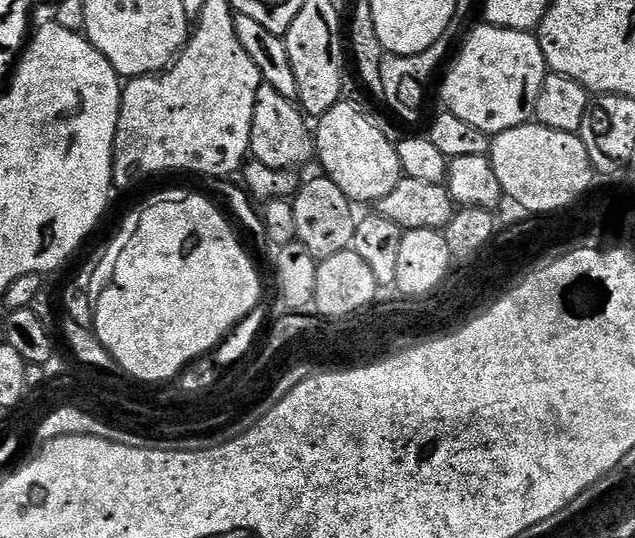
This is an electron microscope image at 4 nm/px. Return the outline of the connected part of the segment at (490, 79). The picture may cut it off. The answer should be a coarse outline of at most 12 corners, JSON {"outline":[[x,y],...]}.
{"outline":[[480,24],[444,112],[496,135],[533,117],[547,66],[532,32]]}

